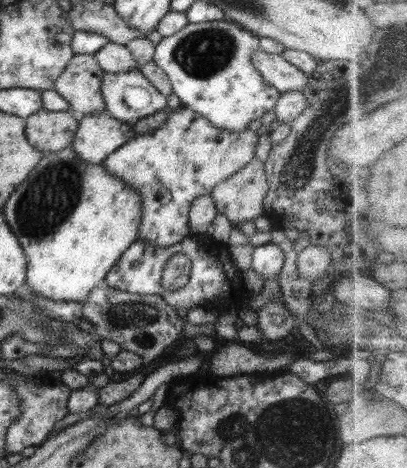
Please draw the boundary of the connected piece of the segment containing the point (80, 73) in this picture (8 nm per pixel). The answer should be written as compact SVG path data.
M77 54L71 58L69 66L55 80L53 89L71 106L72 111L81 115L95 114L105 108L101 94L101 79L105 72L95 62L95 56Z

